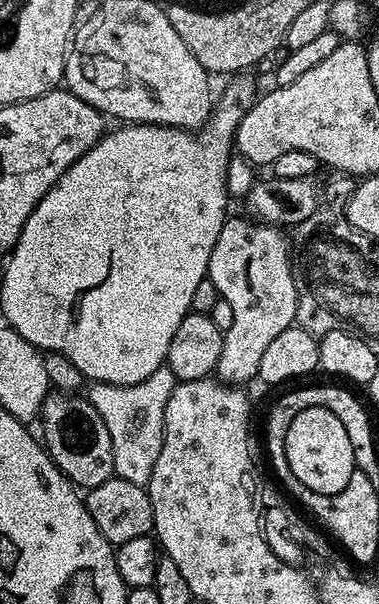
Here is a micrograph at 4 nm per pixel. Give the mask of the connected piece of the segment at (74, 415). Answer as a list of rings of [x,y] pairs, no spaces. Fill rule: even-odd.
[[[54,391],[42,405],[40,422],[44,448],[58,465],[58,470],[79,490],[89,491],[100,487],[109,477],[115,476],[114,456],[112,455],[112,435],[100,419],[100,411],[92,407],[85,396],[73,392]]]

